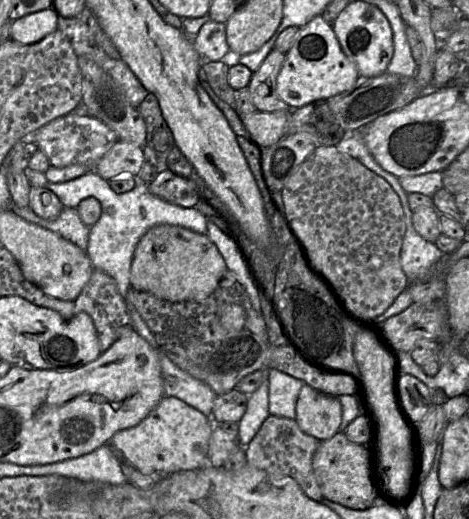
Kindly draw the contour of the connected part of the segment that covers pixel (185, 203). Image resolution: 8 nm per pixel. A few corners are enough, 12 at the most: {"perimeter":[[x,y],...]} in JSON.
{"perimeter":[[169,169],[151,194],[184,208],[204,200],[191,180]]}

